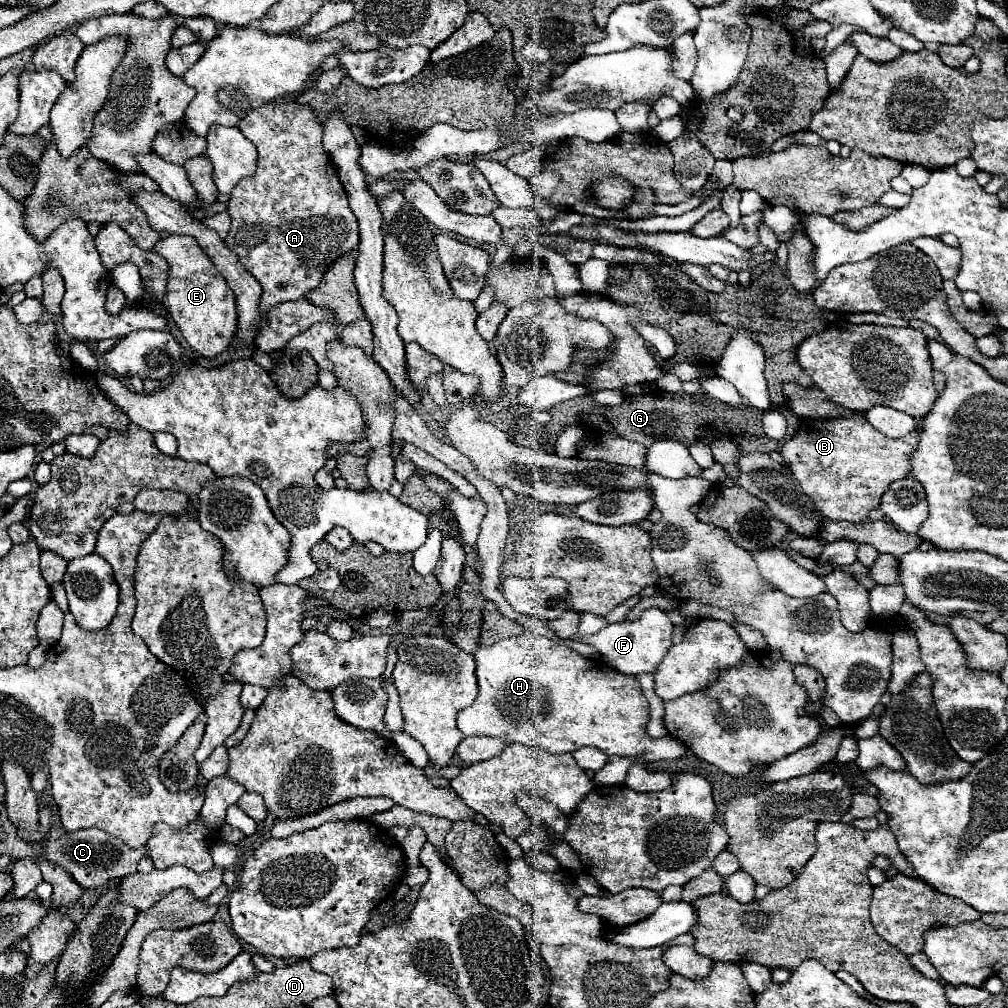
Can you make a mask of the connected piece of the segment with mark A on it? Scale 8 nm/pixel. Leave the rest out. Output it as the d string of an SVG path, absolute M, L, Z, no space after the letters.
M288 100L268 102L246 114L238 128L258 150L258 170L254 178L242 180L232 190L232 198L228 202L232 224L224 242L228 250L238 256L238 262L242 262L242 266L262 284L264 294L258 322L258 328L262 328L266 325L266 312L272 306L286 300L306 298L306 294L322 282L324 272L336 258L358 248L358 222L348 206L340 178L322 148L322 126L318 124L312 108Z

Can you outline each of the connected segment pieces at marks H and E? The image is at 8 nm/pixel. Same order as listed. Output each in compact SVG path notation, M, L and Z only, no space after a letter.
M520 614L516 621L523 626L517 627L520 632L526 630L529 634L514 634L512 638L502 638L502 642L496 642L492 646L480 646L474 654L480 692L472 706L464 708L458 714L458 730L464 736L492 736L502 738L506 744L518 742L534 748L544 748L554 754L574 752L582 746L596 746L608 756L632 756L644 758L646 762L676 760L686 752L686 746L676 738L658 740L648 736L648 702L636 678L618 674L618 670L606 666L606 662L584 658L578 652L562 644L554 644L534 632L535 624L543 623L547 626L552 620L540 620L536 616Z
M166 236L162 238L154 252L162 254L170 264L170 280L166 294L166 308L172 316L174 324L190 344L196 356L204 356L208 360L216 358L224 350L228 350L238 316L236 316L236 298L228 288L226 280L220 276L208 254L198 246L198 242L190 236Z

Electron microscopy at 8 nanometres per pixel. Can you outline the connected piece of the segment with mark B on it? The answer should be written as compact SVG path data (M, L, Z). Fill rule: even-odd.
M860 414L830 420L800 418L796 436L782 446L780 456L786 460L788 470L796 476L800 488L814 502L818 512L828 520L850 520L860 524L872 508L880 506L880 498L888 486L908 476L910 454L916 444L918 430L896 440L886 438Z

